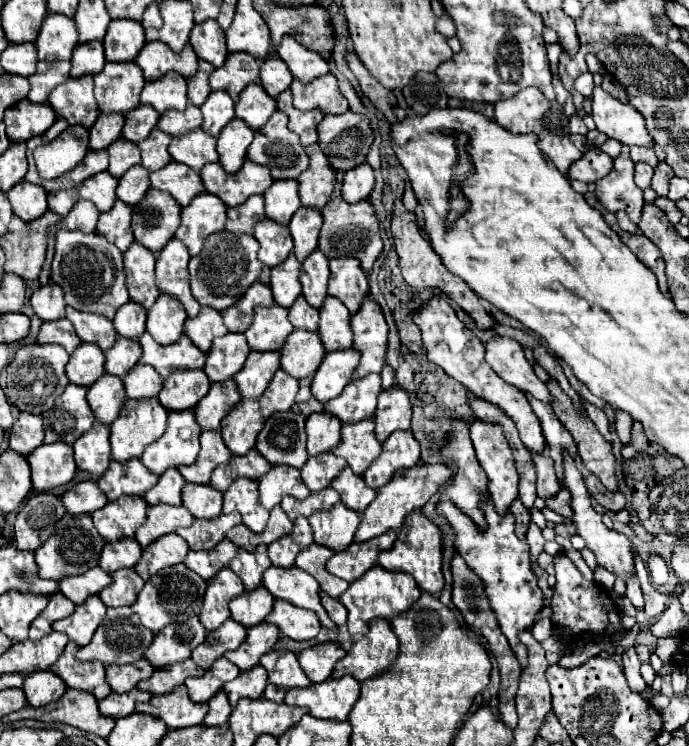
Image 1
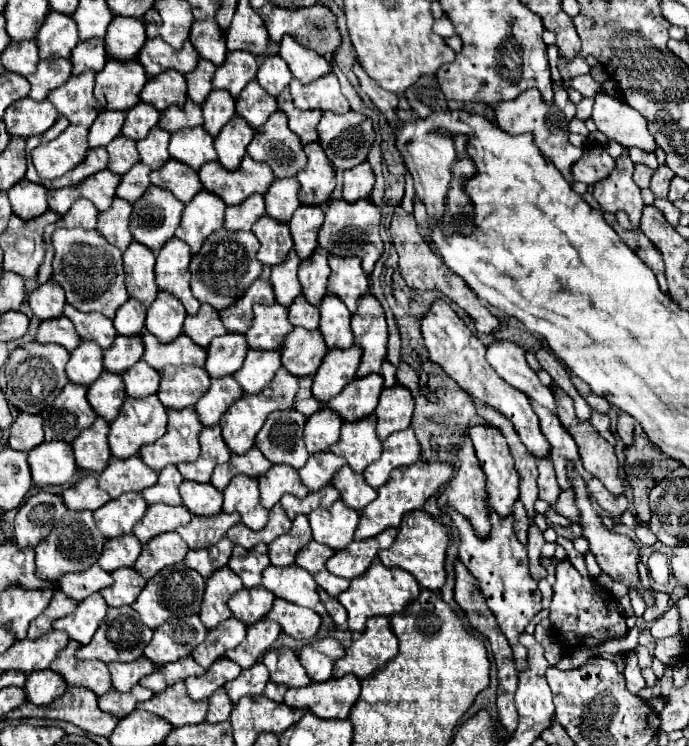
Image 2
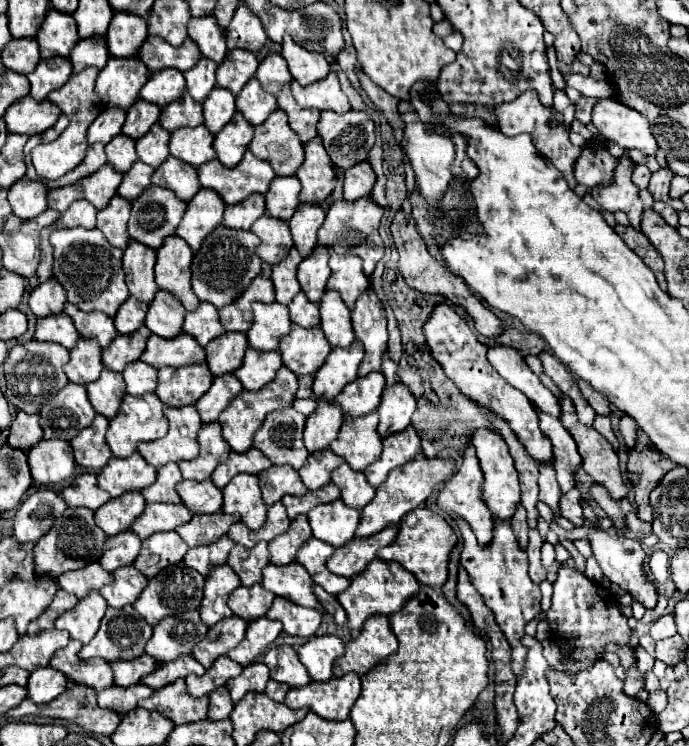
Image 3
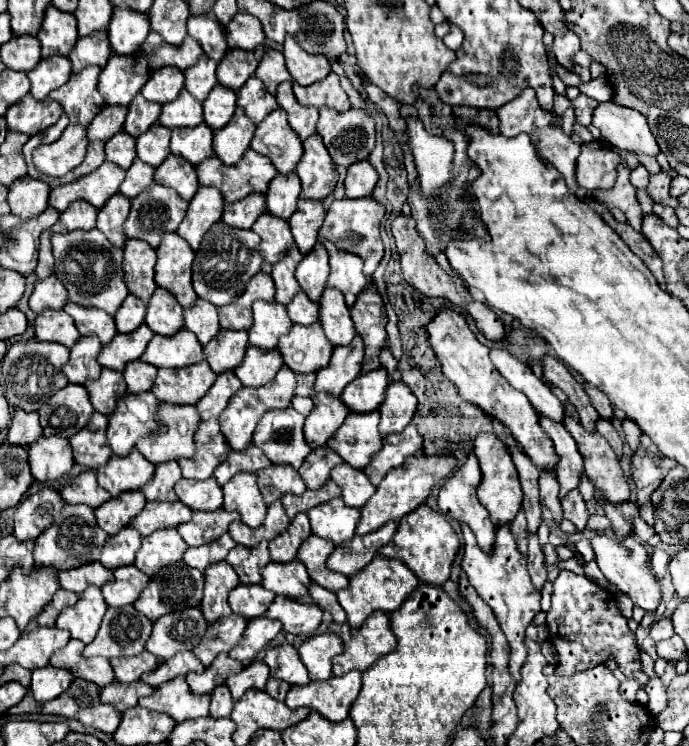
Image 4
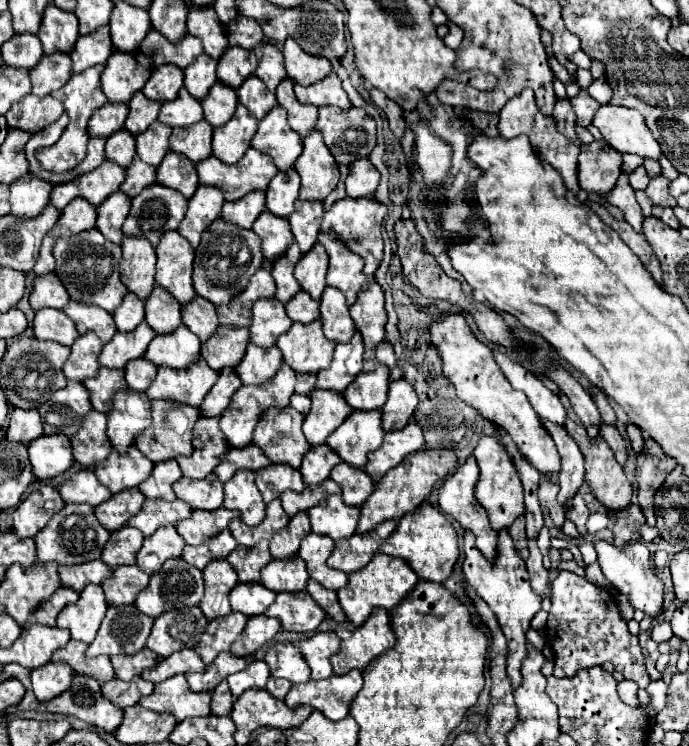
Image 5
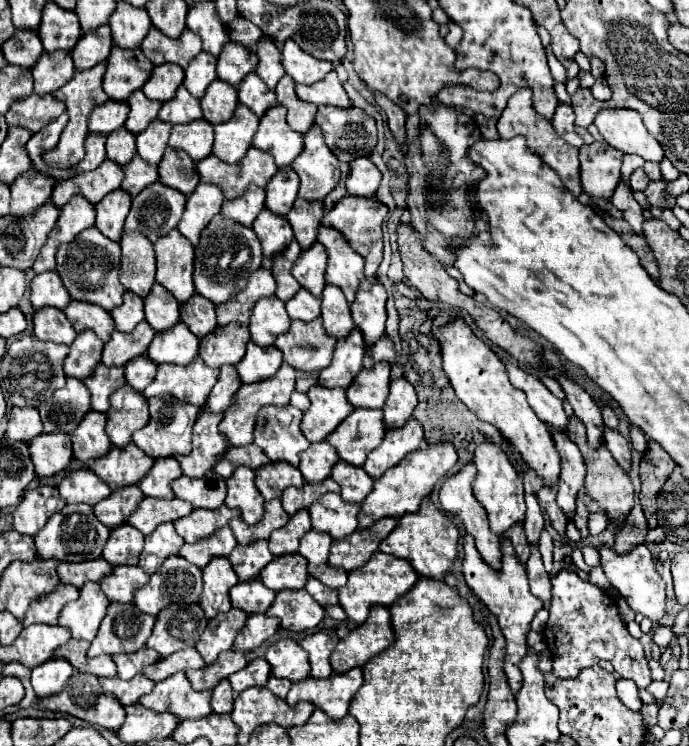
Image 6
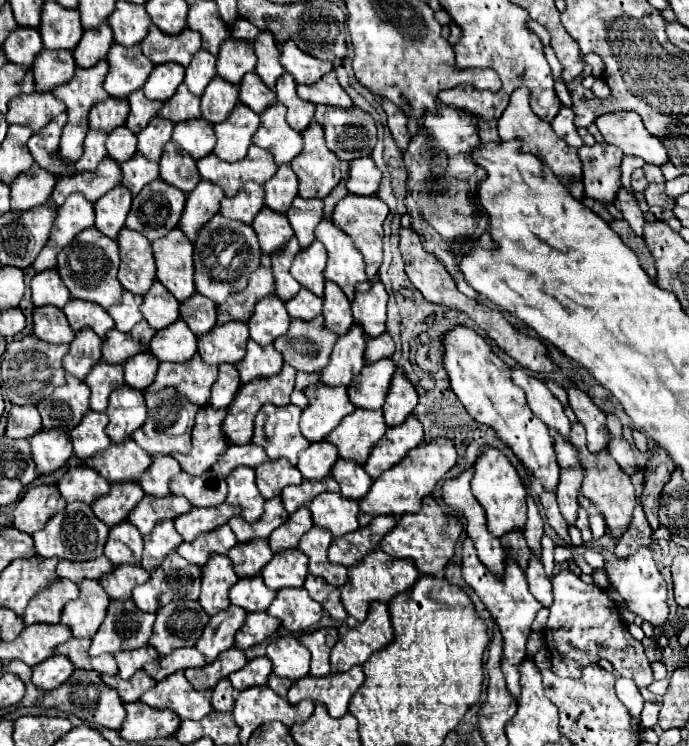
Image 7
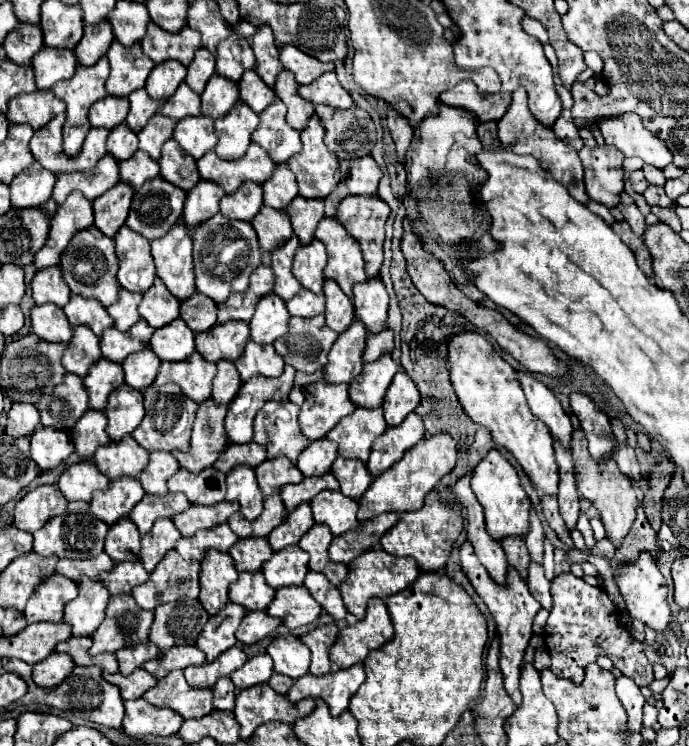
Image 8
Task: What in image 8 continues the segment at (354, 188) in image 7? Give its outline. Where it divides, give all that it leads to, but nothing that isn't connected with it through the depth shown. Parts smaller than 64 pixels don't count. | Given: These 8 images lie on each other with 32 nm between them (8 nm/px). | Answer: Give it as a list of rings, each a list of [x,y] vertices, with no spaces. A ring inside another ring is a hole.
[[[364,156],[360,160],[350,162],[346,186],[350,194],[376,194],[380,178],[382,178],[380,166],[372,160],[372,156]]]

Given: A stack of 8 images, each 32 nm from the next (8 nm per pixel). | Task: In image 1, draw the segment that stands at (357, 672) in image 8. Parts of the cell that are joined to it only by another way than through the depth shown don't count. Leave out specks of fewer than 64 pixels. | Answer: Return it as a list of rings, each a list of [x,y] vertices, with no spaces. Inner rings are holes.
[[[352,676],[310,684],[308,688],[292,688],[286,692],[288,706],[302,706],[316,718],[346,720],[360,696],[360,682]]]

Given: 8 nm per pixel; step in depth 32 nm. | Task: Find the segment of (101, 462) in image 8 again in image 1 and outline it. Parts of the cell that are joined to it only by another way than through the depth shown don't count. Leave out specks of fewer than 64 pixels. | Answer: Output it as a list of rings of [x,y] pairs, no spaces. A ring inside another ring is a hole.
[[[112,460],[108,470],[100,476],[98,486],[108,496],[108,500],[118,500],[124,494],[138,494],[146,492],[158,482],[158,476],[150,472],[142,460],[128,460],[126,464],[120,464]]]

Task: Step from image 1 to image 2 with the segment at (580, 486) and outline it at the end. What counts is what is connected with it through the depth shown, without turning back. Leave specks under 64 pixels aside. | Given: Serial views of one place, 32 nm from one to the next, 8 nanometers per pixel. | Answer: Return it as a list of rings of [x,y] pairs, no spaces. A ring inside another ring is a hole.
[[[568,468],[568,476],[572,476],[572,488],[576,490],[576,506],[580,508],[580,524],[582,524],[582,528],[584,528],[584,538],[590,542],[590,552],[596,556],[598,566],[600,566],[602,572],[608,574],[612,580],[622,582],[626,588],[638,590],[638,594],[644,598],[646,606],[652,606],[652,604],[654,604],[652,590],[648,590],[648,588],[642,586],[640,574],[638,574],[638,564],[640,564],[640,558],[642,558],[642,552],[640,552],[638,544],[636,544],[634,540],[626,538],[626,536],[620,536],[620,534],[614,534],[614,532],[606,530],[606,528],[602,526],[602,518],[592,510],[592,504],[590,504],[590,498],[588,498],[584,480],[578,476],[578,472],[576,472],[574,468]]]

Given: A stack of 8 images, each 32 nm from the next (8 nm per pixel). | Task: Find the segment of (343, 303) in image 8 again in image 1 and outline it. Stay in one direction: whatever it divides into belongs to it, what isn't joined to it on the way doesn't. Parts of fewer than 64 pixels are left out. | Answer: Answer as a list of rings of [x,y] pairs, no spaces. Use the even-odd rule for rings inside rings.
[[[328,296],[320,308],[320,338],[328,352],[344,350],[352,346],[352,328],[350,328],[350,312],[348,308]]]

